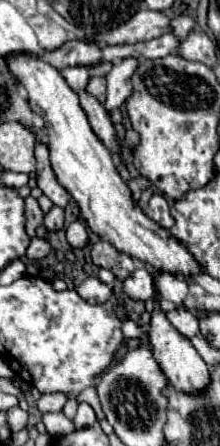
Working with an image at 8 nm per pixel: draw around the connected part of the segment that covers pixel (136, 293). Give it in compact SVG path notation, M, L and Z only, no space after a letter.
M138 267L136 271L132 271L132 275L128 279L124 279L124 293L130 299L148 301L154 295L154 279L152 279L152 275L144 267Z

